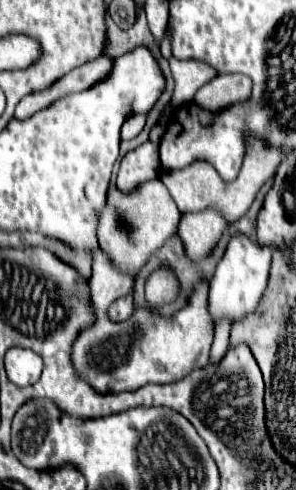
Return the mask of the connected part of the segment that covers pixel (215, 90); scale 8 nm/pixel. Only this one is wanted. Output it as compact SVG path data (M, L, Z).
M219 74L197 90L193 102L209 112L221 112L251 96L251 80L243 74Z

